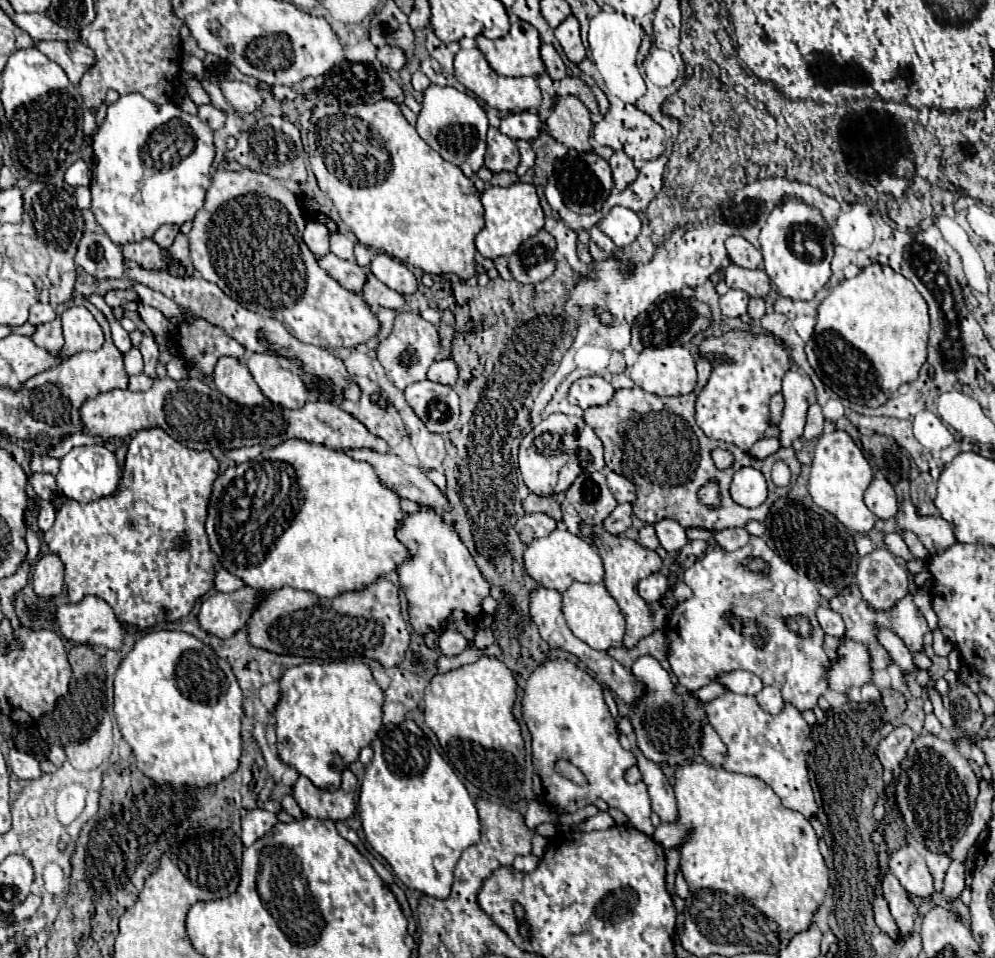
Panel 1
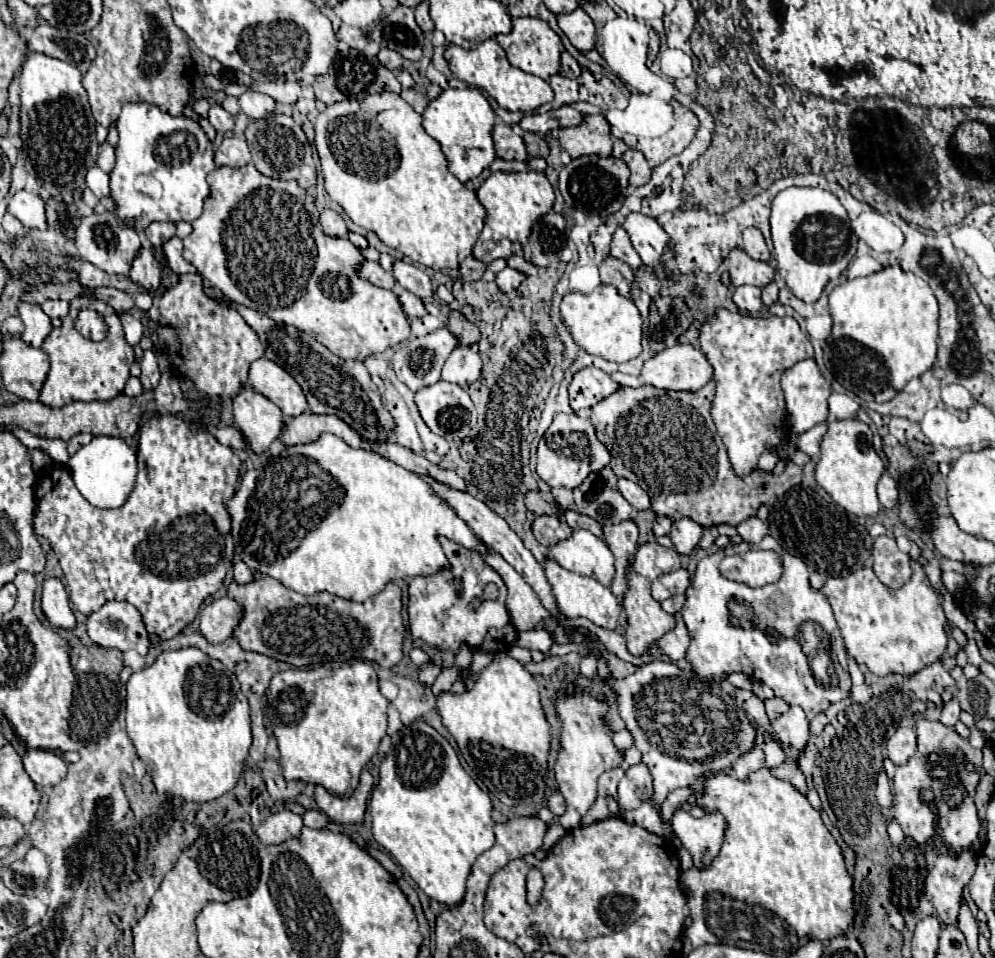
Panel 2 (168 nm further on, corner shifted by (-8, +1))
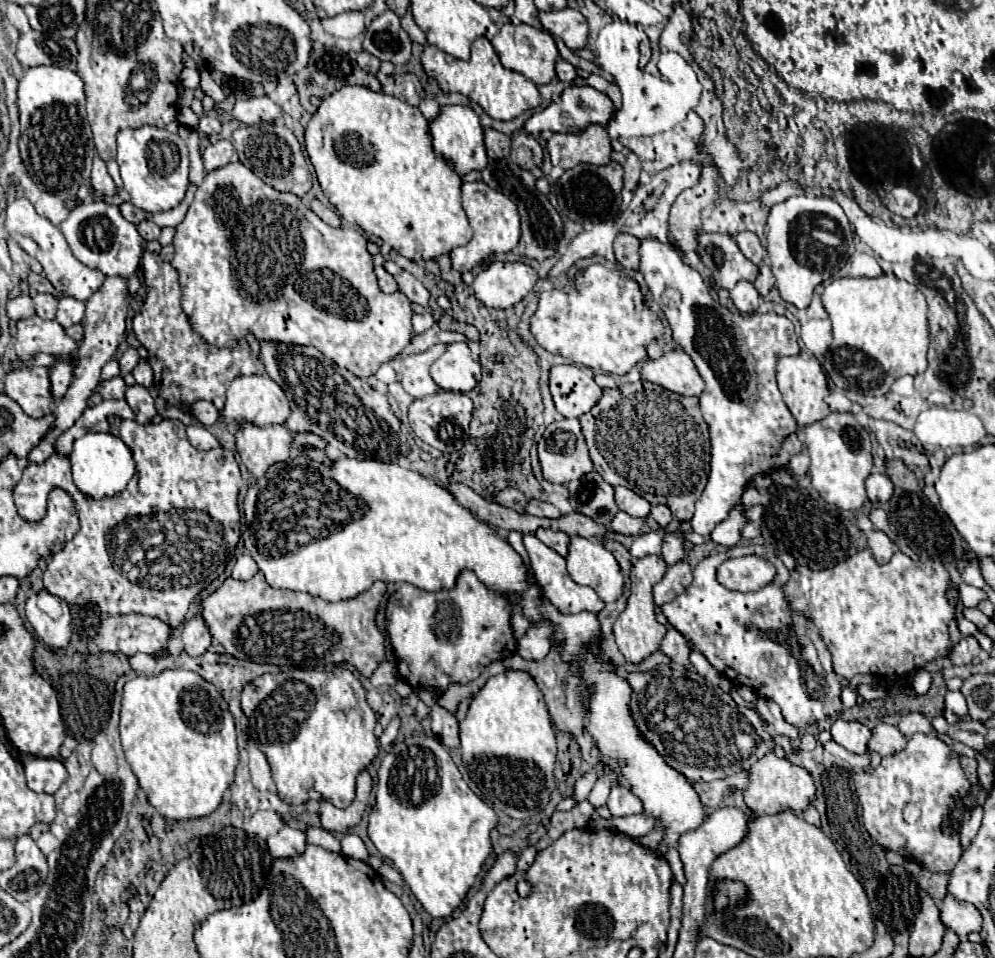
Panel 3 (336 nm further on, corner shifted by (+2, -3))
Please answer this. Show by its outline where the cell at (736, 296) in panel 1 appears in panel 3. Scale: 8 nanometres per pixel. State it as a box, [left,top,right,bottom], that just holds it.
[730,282,760,314]

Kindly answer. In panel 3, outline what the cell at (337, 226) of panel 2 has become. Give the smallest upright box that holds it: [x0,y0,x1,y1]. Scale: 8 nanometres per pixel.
[310,200,340,228]

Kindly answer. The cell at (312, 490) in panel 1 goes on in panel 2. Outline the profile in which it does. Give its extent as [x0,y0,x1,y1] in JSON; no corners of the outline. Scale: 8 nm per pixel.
[228,434,490,602]

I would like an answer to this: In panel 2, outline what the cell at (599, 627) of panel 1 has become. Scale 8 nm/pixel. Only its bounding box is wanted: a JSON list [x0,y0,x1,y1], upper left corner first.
[544,556,622,630]

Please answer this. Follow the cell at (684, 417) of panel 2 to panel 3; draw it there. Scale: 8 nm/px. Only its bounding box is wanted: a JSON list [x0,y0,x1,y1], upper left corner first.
[580,380,710,520]

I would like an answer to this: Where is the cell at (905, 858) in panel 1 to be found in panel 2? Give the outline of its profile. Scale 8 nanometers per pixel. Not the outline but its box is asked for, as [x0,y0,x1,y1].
[926,852,976,926]

